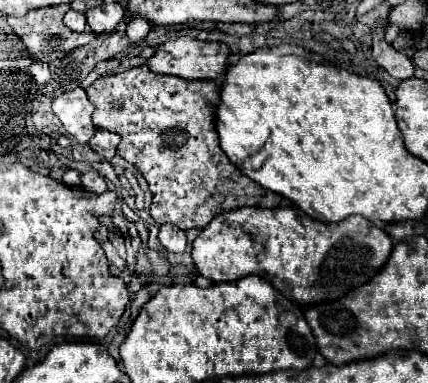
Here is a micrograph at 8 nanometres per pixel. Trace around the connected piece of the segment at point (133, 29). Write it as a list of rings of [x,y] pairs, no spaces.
[[[137,18],[137,20],[133,20],[133,22],[129,22],[129,24],[125,26],[125,38],[127,38],[129,42],[139,42],[139,40],[143,40],[143,38],[147,36],[149,28],[151,28],[151,26],[149,26],[147,20]]]

